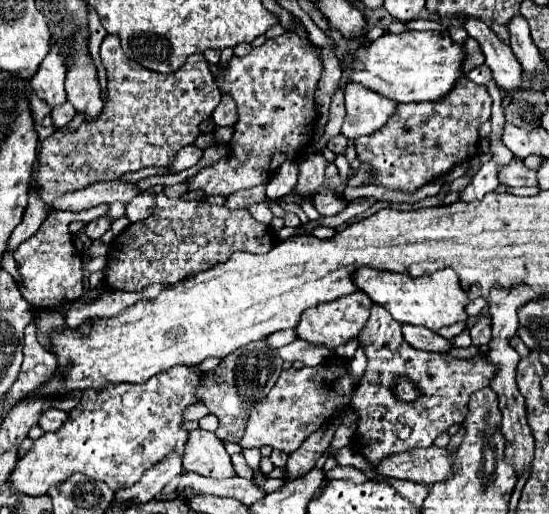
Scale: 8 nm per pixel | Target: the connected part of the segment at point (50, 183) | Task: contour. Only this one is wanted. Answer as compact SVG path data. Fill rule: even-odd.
M108 34L100 46L100 58L108 76L108 96L104 100L104 108L98 120L94 120L94 124L82 122L76 132L60 128L40 144L40 156L34 168L36 178L32 186L36 186L38 198L50 208L50 212L54 210L54 200L66 192L76 192L78 188L86 188L96 182L114 180L120 178L120 174L124 172L136 172L144 166L170 166L180 148L194 144L194 140L200 134L200 124L212 116L222 96L210 72L210 66L202 54L190 56L184 68L180 68L174 74L158 74L126 58L118 36Z

